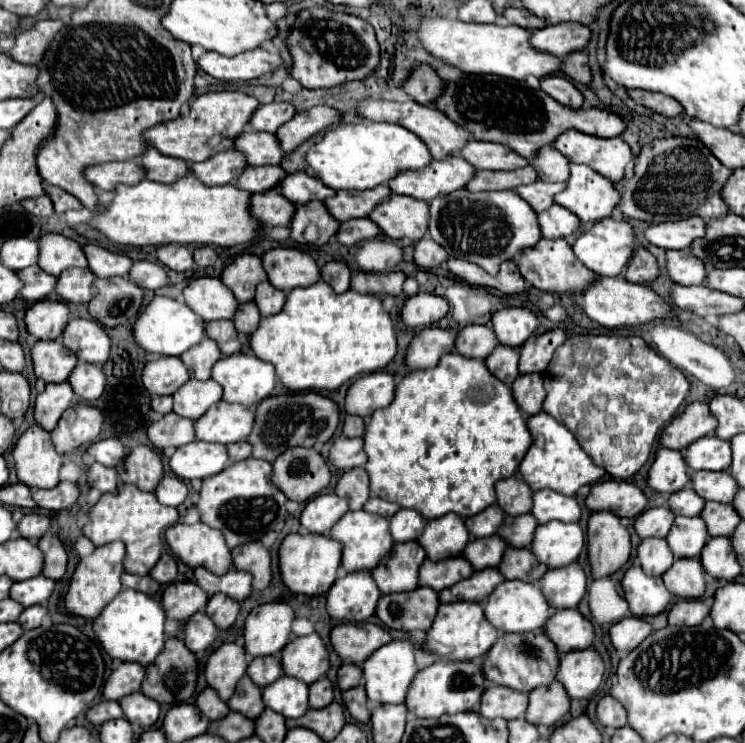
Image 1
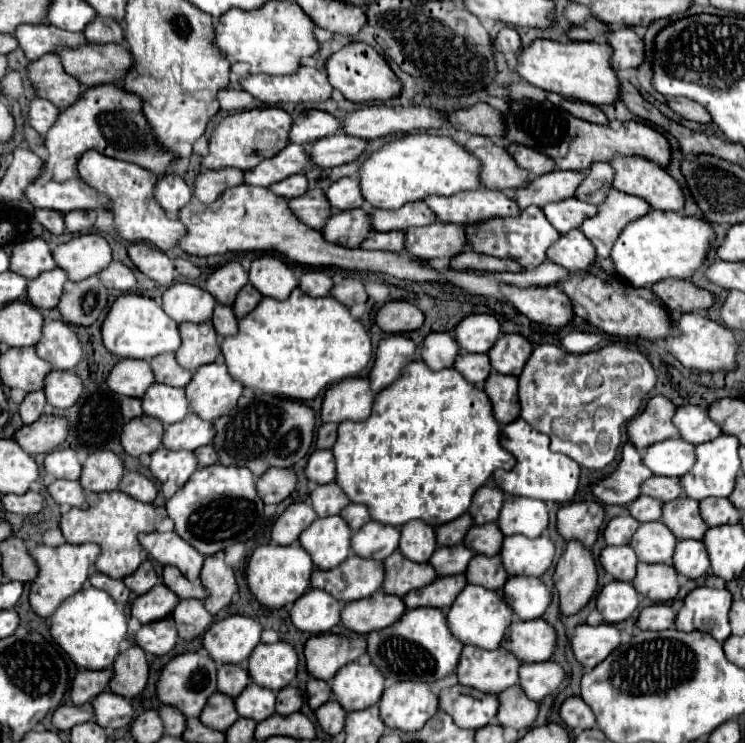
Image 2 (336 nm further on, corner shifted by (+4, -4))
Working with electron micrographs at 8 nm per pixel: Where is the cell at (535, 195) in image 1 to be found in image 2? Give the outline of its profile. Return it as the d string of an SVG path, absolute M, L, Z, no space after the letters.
M566 198L566 200L550 202L542 210L544 210L546 218L550 220L550 224L560 234L566 234L572 228L580 228L580 222L584 222L584 218L590 218L596 214L596 206L582 202L578 198Z

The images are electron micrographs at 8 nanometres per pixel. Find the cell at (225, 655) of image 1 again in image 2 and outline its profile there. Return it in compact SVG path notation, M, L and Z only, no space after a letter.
M184 652L172 658L158 680L158 698L162 704L170 704L184 712L188 718L200 716L210 694L216 692L216 664L206 652Z

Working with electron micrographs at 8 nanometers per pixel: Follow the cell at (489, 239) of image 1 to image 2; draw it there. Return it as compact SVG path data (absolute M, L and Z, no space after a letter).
M538 206L524 208L518 216L512 218L488 218L478 224L464 224L462 226L466 234L466 248L470 252L488 254L496 258L512 258L516 260L524 270L534 268L546 260L546 250L550 244L554 244L560 236L560 232L546 220L542 210Z

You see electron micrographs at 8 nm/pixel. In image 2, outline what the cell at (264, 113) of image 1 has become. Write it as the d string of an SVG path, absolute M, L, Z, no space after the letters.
M306 110L298 114L290 128L290 140L294 144L310 144L324 136L332 136L340 130L340 120L322 110Z

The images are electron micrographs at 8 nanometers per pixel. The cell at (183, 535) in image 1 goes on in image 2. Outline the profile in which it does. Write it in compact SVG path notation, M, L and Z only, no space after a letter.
M176 532L140 534L138 540L146 548L146 552L160 564L176 566L188 580L200 578L204 556L194 550L186 540L182 540Z

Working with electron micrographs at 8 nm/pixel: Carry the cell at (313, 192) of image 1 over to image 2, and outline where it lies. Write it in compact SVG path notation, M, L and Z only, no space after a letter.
M340 178L330 188L326 188L324 194L326 194L330 206L338 208L338 210L360 208L364 204L356 178Z

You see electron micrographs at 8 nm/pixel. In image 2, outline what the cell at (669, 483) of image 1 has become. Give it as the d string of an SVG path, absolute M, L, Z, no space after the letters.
M626 442L622 448L622 460L618 468L592 486L592 492L604 504L622 504L628 506L640 496L640 486L646 478L650 478L650 470L644 466L640 452L632 442Z

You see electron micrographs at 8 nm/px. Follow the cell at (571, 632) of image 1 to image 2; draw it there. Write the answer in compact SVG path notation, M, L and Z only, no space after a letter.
M542 618L512 622L502 646L522 662L546 662L556 650L556 630Z

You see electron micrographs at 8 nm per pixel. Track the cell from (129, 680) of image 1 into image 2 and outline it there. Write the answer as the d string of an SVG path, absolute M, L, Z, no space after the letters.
M80 670L74 678L70 698L76 706L82 706L90 702L90 698L96 698L100 692L108 688L108 682L112 680L112 670Z

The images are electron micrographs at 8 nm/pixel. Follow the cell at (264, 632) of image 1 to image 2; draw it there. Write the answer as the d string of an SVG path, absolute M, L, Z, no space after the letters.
M230 616L214 622L204 634L204 648L216 664L240 664L250 658L260 644L262 626L248 616Z

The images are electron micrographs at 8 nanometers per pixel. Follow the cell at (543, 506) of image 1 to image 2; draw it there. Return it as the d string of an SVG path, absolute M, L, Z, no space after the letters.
M506 496L498 526L504 536L524 534L528 538L538 538L548 528L548 508L542 500Z

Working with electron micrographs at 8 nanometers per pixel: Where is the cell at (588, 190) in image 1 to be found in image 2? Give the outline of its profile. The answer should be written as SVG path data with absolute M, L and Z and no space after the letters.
M610 190L606 200L598 204L598 212L592 218L586 218L580 226L584 236L594 244L596 256L606 258L610 254L610 248L622 228L636 220L642 218L646 212L650 212L650 204L638 196L624 194L620 190Z

